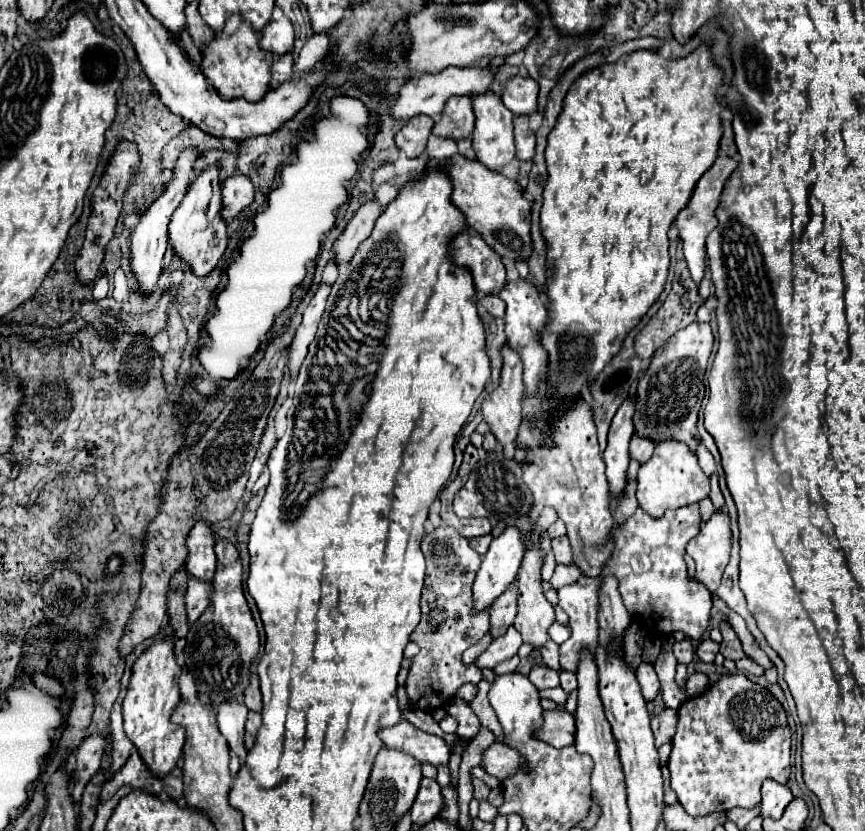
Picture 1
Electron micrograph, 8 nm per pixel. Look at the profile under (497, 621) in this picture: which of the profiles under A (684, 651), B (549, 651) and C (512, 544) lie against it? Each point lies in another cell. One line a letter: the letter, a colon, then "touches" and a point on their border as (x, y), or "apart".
A: apart
B: apart
C: touches (502, 593)

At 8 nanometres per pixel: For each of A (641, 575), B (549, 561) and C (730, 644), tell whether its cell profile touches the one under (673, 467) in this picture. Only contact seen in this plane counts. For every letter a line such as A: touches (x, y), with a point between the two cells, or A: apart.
A: touches (667, 510)
B: apart
C: apart

